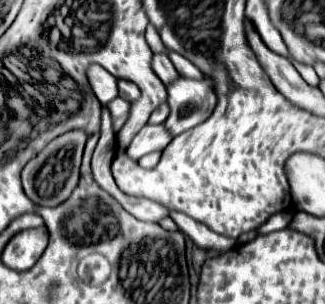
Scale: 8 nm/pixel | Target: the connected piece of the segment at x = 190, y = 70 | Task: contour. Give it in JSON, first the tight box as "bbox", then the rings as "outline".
{"bbox":[168,52,204,78],"outline":[[[168,52],[168,56],[170,56],[170,60],[176,66],[176,70],[178,70],[180,76],[186,76],[186,78],[204,78],[204,74],[200,72],[200,68],[196,64],[188,62],[188,58],[180,56],[178,52]]]}

